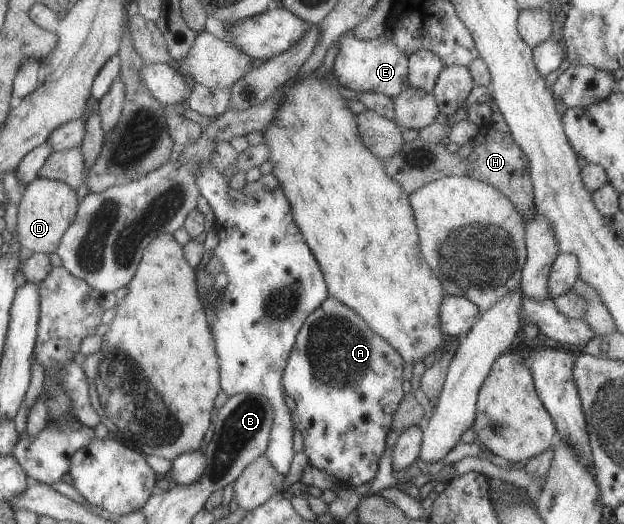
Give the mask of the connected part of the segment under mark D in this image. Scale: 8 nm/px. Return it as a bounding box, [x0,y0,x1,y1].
[17,177,79,254]

